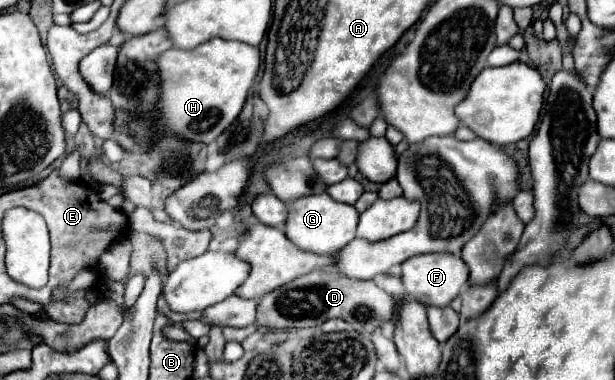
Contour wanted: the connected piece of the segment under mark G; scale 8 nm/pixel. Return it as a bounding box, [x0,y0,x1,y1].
[283,192,355,254]

